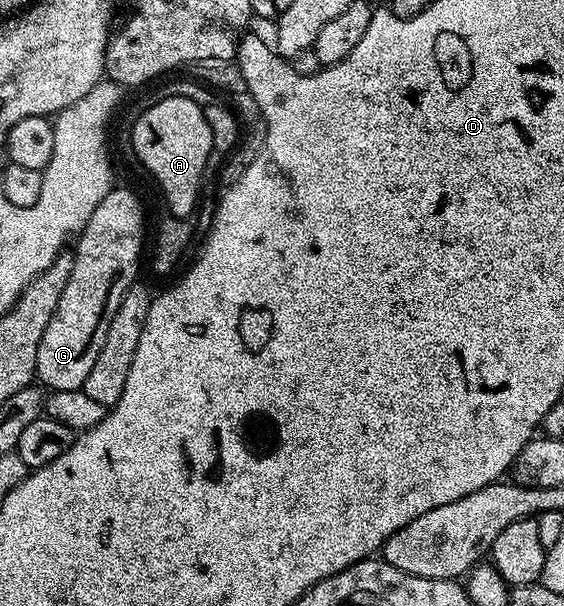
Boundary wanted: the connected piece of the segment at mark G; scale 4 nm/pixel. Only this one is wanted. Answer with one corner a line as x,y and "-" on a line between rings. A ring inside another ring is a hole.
113,187
94,206
94,214
80,229
75,244
70,282
66,282
66,290
58,298
58,310
54,310
54,318
50,318
50,326
38,342
36,380
54,392
84,387
86,374
94,367
102,342
106,342
110,318
114,318
122,294
137,279
140,251
144,248
144,208
139,198
128,188

